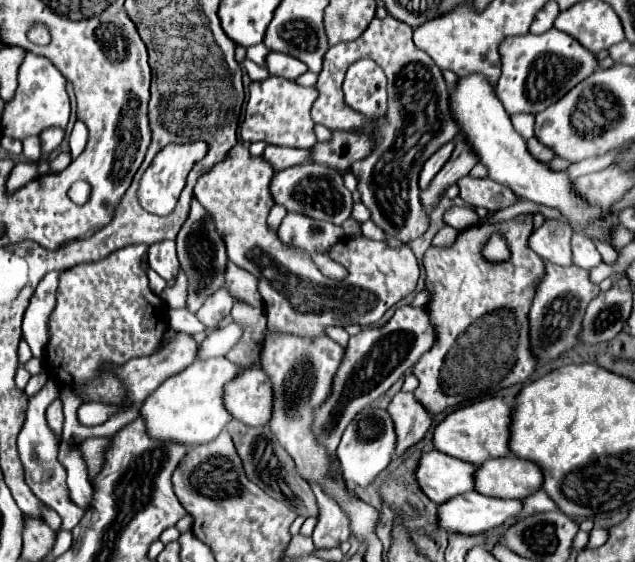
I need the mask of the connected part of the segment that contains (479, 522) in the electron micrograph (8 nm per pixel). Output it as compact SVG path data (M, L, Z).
M477 490L451 498L439 506L441 526L461 534L483 534L499 528L505 520L515 518L523 508L523 500L501 500L483 496Z

